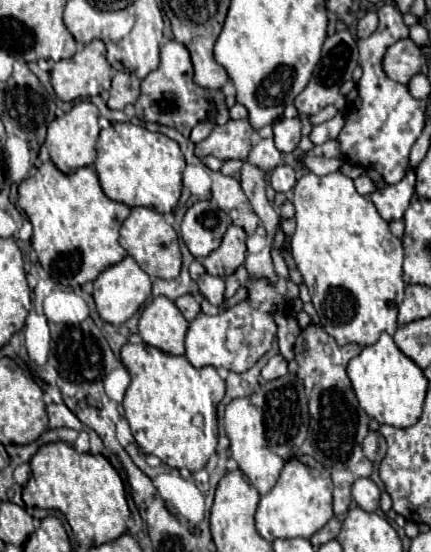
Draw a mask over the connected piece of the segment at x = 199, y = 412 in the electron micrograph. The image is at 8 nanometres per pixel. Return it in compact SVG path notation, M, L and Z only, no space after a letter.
M125 343L121 349L121 361L131 377L123 399L123 409L141 451L157 455L165 465L175 469L187 467L191 473L203 469L217 447L217 405L226 391L225 381L219 376L218 370L215 367L195 369L185 355L169 355L147 343Z

